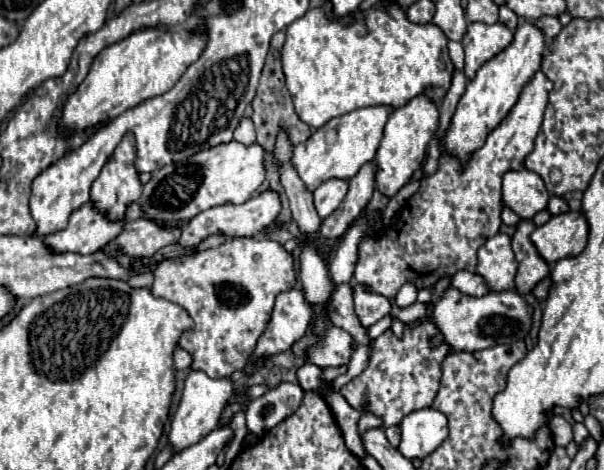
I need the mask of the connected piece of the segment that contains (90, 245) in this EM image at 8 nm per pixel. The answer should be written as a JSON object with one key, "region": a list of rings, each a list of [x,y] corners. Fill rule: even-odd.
{"region":[[[91,201],[74,211],[67,228],[41,237],[53,253],[91,255],[121,233],[121,225],[109,225],[101,213],[93,213]]]}

